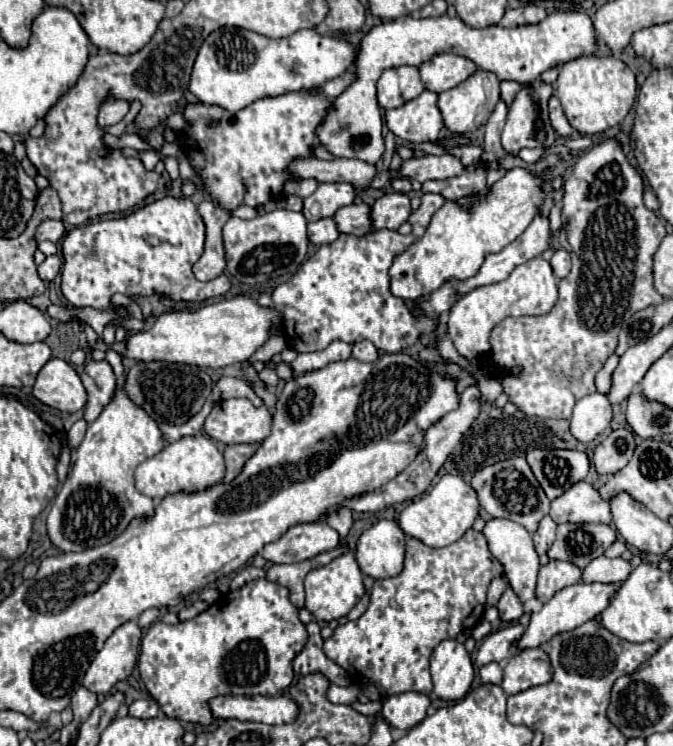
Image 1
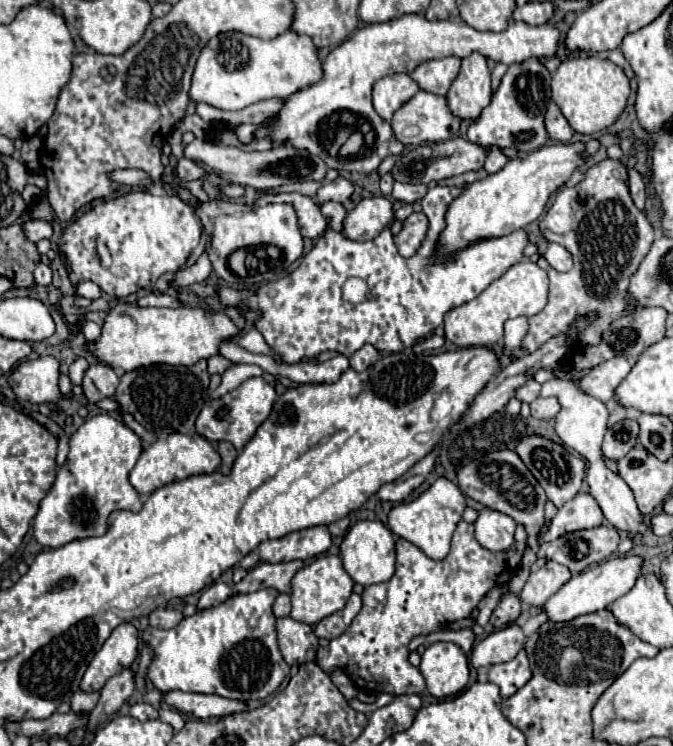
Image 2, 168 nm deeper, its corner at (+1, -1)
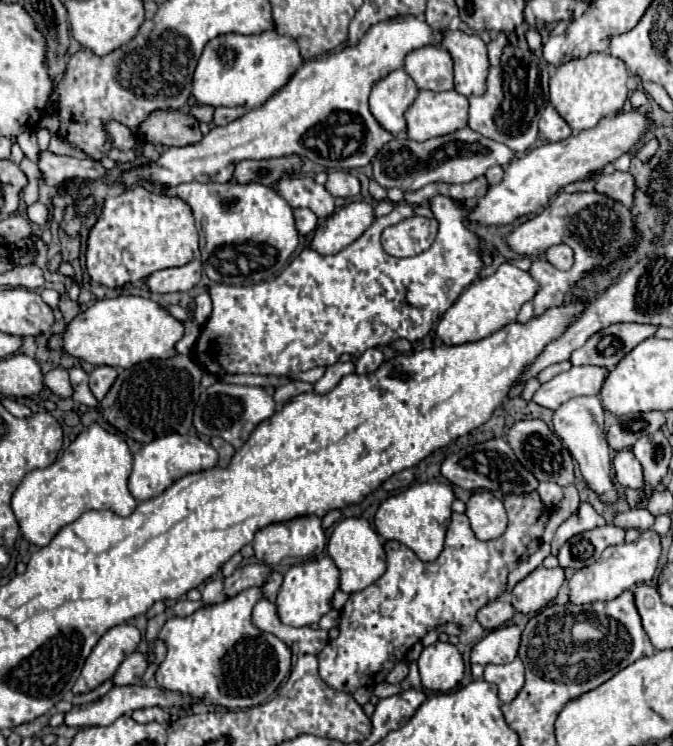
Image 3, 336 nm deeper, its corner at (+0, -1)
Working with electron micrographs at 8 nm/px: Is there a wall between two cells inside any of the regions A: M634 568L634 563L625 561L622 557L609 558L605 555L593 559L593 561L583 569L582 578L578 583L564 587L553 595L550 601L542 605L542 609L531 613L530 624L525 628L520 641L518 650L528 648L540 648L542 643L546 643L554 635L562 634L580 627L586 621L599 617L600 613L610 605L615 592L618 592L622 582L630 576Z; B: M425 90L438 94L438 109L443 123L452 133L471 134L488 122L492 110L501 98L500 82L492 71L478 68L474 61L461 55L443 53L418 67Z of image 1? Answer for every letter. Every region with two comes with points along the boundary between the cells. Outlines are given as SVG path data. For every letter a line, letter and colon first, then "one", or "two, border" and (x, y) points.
A: two, border (580, 580), (585, 582), (618, 582), (620, 584)
B: two, border (478, 68), (463, 81), (438, 94)

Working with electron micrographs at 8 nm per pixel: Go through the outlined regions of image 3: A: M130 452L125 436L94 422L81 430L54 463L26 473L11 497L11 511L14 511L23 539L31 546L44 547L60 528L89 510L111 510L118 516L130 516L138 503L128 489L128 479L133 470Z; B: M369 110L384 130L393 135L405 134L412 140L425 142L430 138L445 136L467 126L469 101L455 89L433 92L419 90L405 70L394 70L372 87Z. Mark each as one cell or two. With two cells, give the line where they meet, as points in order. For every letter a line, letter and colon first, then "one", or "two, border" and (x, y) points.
A: one
B: two, border (419, 90), (413, 102), (405, 110), (405, 132)

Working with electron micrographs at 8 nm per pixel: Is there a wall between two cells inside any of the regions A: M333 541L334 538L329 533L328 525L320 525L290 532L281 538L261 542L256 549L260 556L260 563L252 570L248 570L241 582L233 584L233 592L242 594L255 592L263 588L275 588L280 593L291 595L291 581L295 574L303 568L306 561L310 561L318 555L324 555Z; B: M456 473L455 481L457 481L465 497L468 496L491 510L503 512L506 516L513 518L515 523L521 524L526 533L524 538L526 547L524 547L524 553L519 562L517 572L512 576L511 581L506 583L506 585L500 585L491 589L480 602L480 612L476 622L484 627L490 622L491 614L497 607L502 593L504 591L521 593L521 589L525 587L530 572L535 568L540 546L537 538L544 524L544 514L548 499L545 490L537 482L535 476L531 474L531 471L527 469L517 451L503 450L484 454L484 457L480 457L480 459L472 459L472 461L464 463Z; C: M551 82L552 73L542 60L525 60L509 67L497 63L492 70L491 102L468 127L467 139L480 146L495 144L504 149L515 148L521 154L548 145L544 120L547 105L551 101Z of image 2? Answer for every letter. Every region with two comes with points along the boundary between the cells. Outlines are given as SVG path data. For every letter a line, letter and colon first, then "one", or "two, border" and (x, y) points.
A: two, border (260, 561), (280, 562), (300, 559), (304, 562)
B: one
C: two, border (508, 67), (500, 78), (497, 91), (493, 94)

